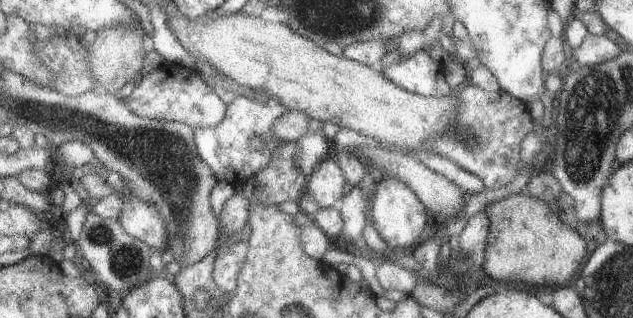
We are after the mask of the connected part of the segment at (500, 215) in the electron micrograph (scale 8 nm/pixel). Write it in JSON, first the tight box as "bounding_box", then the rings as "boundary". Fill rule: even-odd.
{"bounding_box":[480,193,586,286],"boundary":[[[515,193],[503,197],[499,201],[489,203],[486,206],[487,213],[491,215],[491,229],[489,231],[486,251],[480,259],[482,269],[497,284],[503,282],[524,283],[525,285],[567,286],[573,275],[577,275],[577,269],[586,254],[586,245],[579,230],[574,230],[570,225],[560,221],[559,217],[553,213],[549,204],[545,201]]]}

